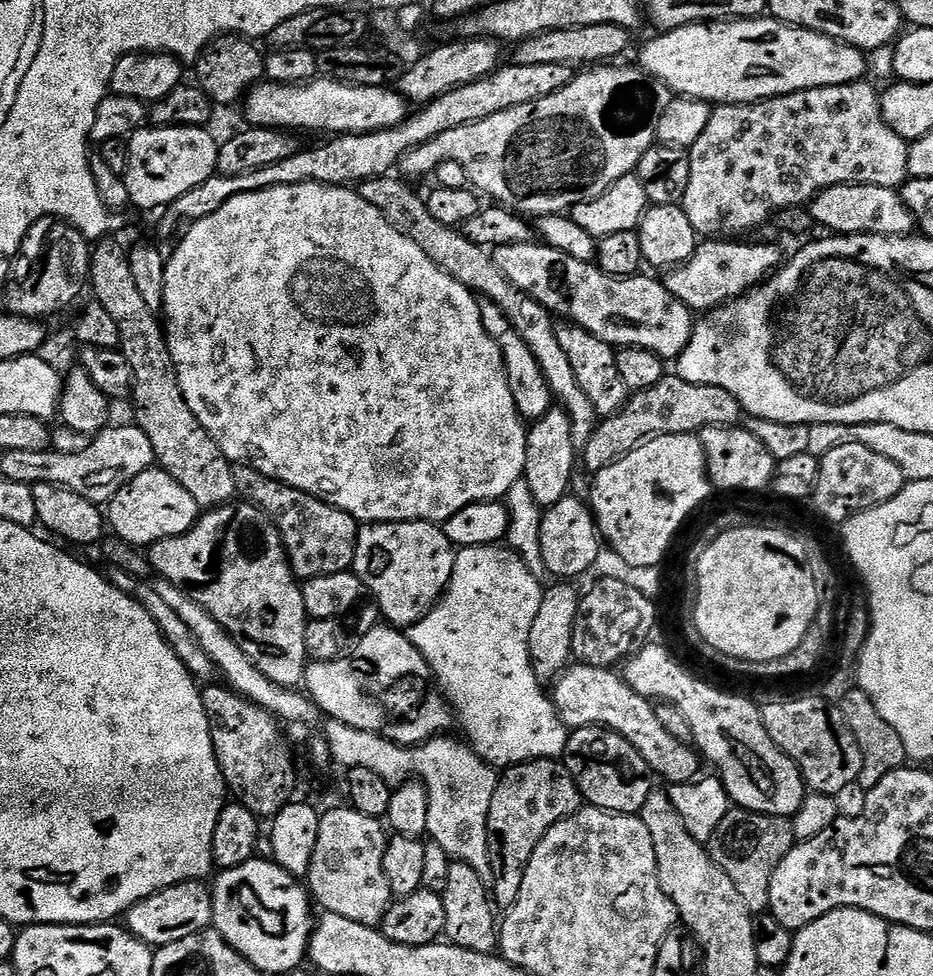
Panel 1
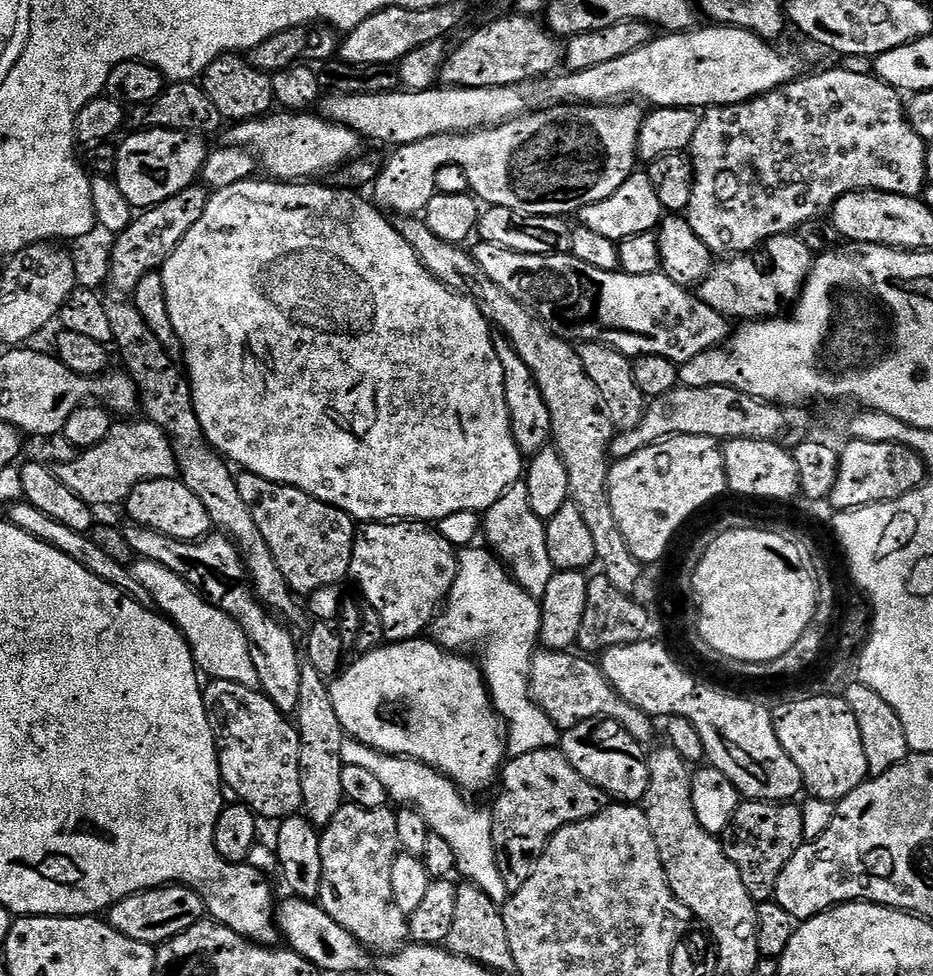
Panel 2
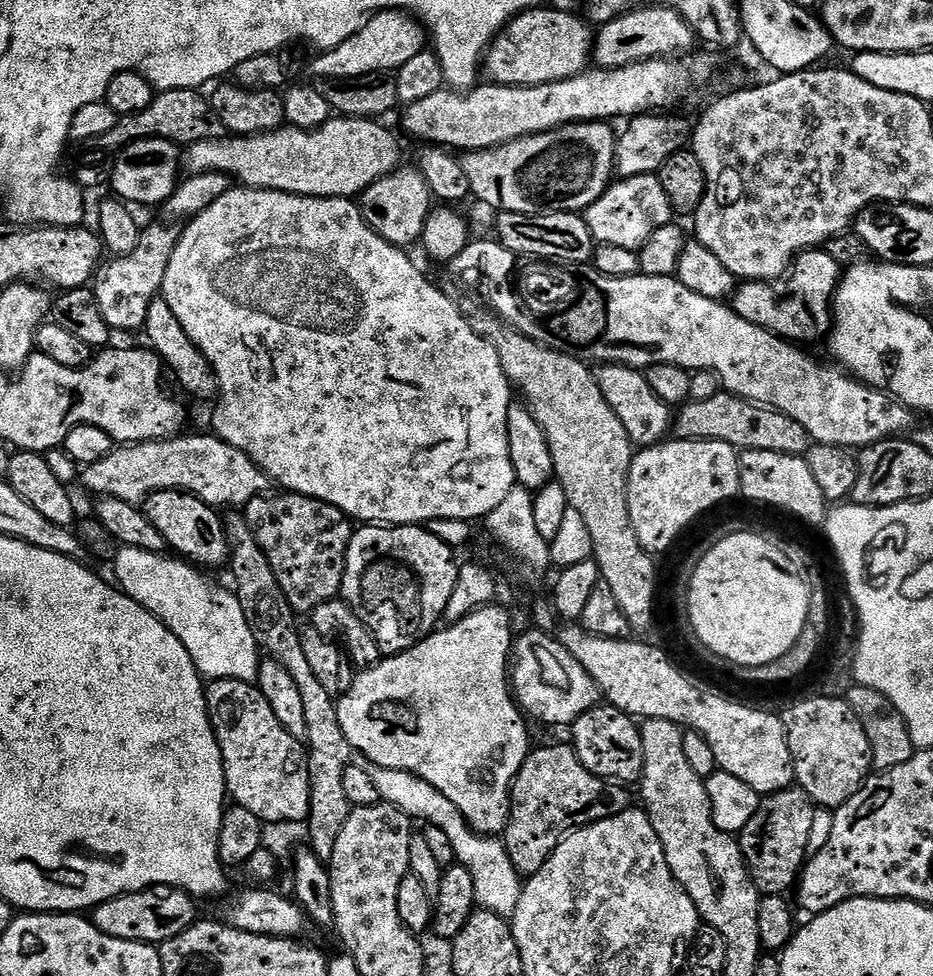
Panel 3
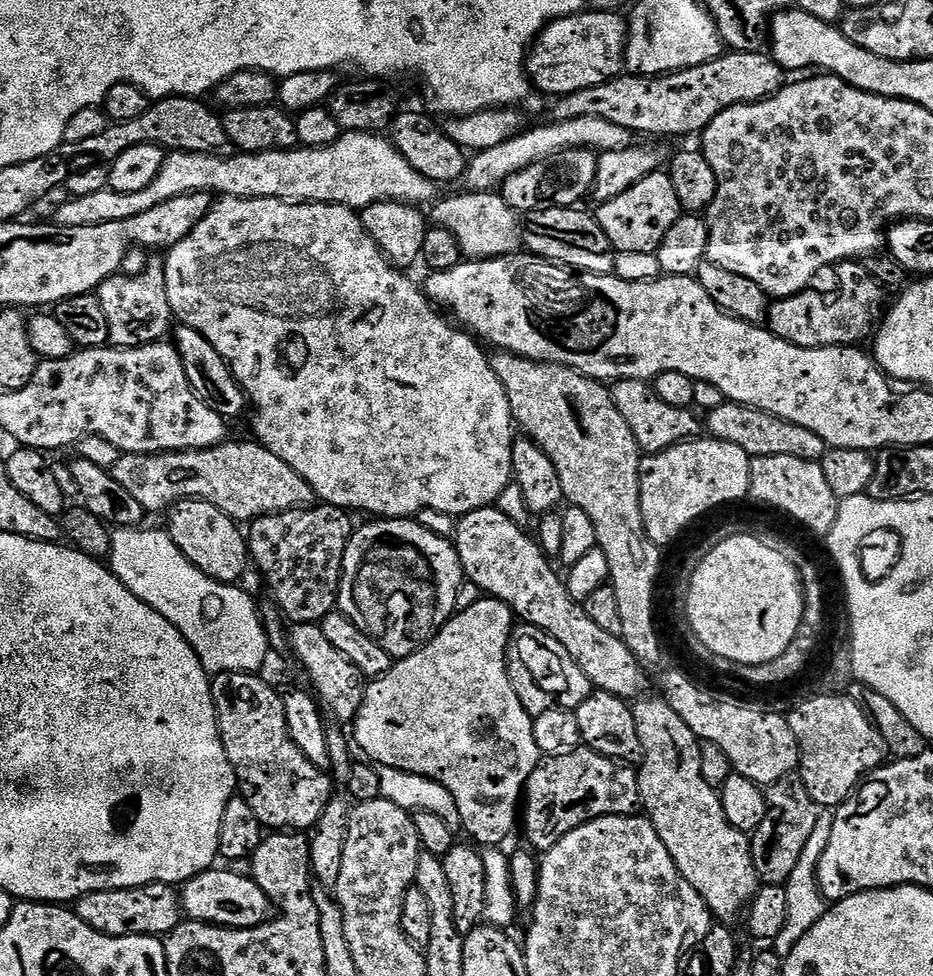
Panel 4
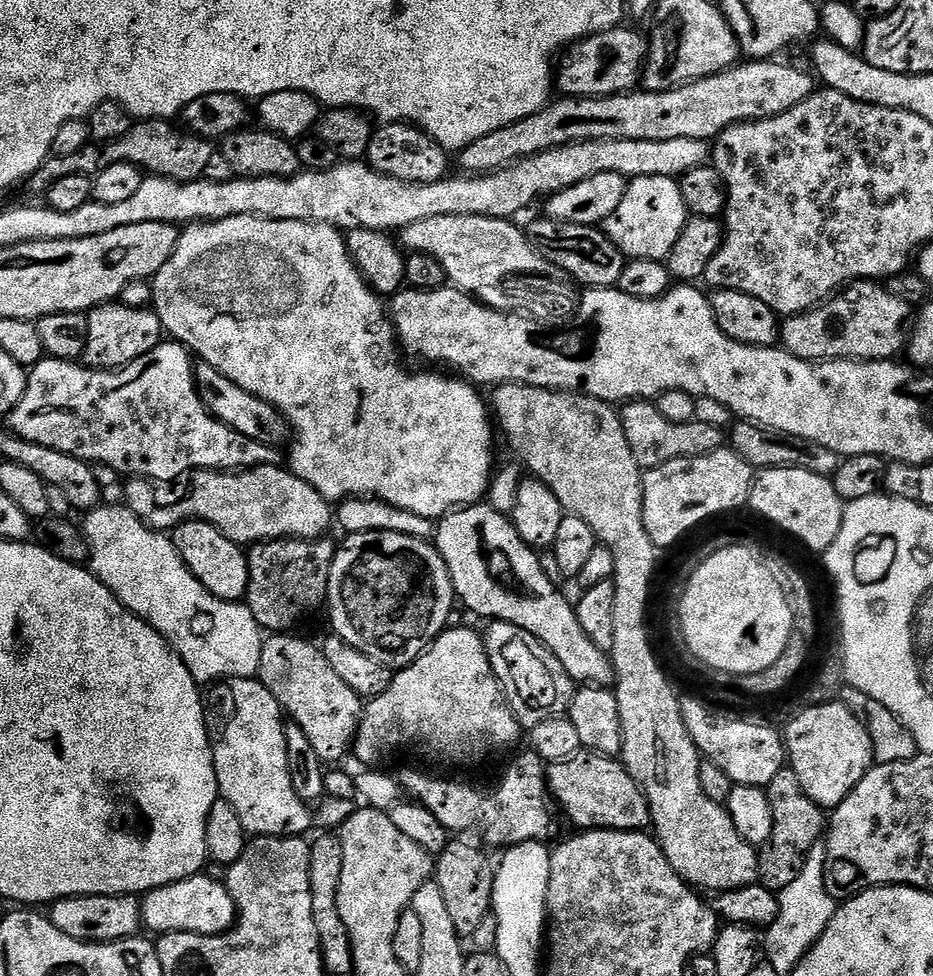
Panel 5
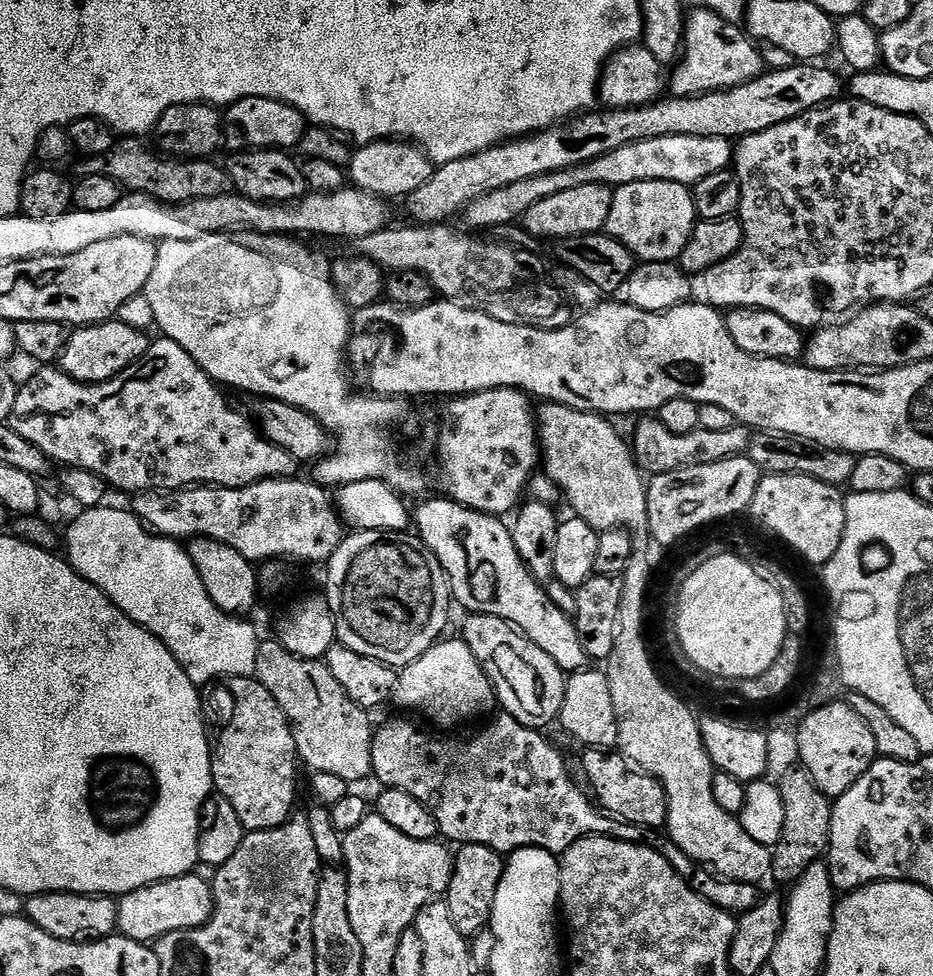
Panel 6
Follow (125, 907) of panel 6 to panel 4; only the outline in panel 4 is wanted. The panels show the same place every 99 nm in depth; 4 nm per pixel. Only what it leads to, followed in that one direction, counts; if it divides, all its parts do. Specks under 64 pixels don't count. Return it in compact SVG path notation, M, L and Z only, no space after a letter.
M209 870L183 885L180 907L189 921L213 924L215 928L257 928L269 919L268 896L252 880L236 872Z

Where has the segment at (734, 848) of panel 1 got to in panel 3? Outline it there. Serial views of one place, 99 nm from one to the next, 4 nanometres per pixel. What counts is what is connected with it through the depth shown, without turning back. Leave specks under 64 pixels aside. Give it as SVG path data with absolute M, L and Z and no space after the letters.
M799 786L784 788L781 792L765 795L760 801L758 810L750 822L738 834L740 853L744 855L744 865L748 868L748 876L758 891L766 896L784 896L787 888L797 883L798 877L809 855L810 825L814 822L814 805Z

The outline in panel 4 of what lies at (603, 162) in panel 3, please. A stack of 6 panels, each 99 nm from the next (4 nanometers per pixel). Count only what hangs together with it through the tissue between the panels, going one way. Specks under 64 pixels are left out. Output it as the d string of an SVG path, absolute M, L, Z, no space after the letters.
M567 148L550 158L534 162L505 178L502 185L504 201L517 214L541 212L547 208L575 208L581 203L579 200L592 191L597 159L597 153L590 148Z

